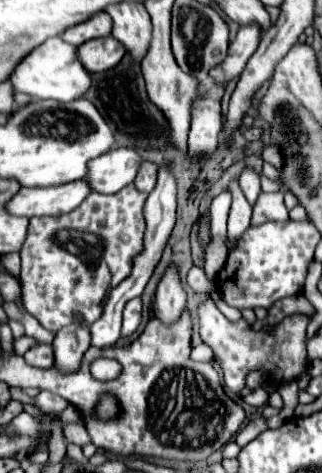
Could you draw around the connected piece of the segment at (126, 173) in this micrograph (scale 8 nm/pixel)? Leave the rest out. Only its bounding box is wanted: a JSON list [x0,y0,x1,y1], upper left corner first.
[88,148,144,194]

